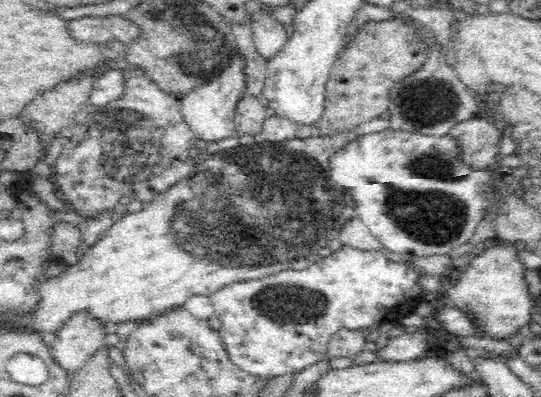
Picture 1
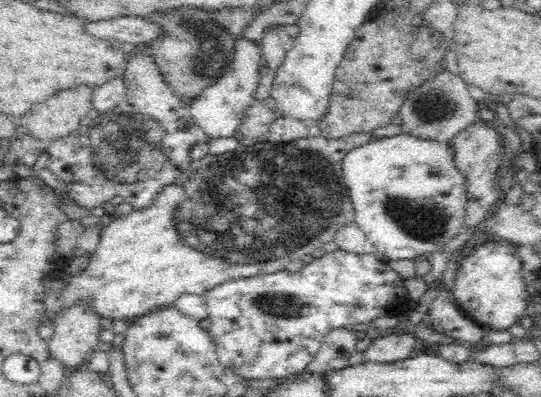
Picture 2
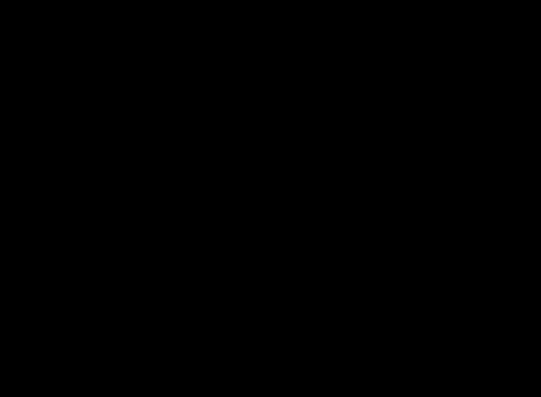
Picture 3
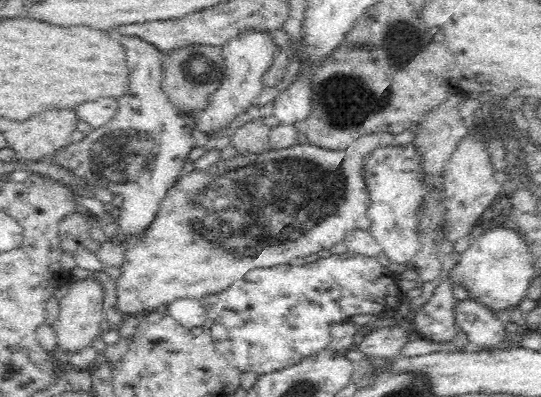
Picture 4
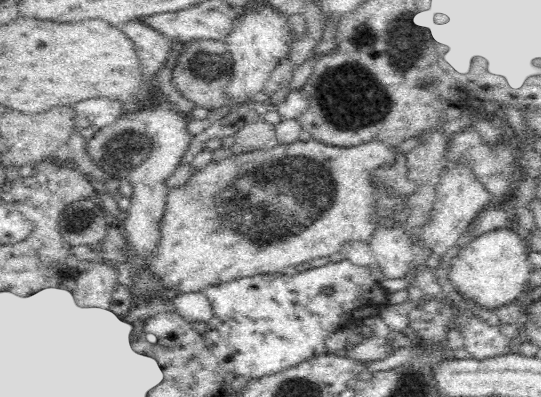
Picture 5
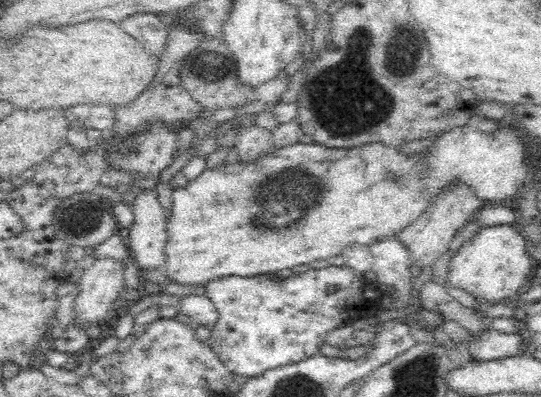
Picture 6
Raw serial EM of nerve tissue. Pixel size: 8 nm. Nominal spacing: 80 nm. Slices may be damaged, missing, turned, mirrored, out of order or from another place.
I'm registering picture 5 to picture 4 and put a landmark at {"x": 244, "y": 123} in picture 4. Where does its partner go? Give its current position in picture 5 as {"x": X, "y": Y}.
{"x": 249, "y": 117}

